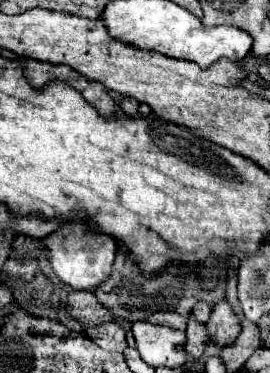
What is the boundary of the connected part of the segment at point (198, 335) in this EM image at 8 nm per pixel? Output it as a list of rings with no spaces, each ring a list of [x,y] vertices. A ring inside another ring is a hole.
[[[191,313],[189,315],[189,321],[187,321],[187,349],[189,349],[189,355],[191,357],[201,357],[203,355],[203,347],[207,345],[209,341],[209,331],[205,327],[205,323],[199,323],[195,319],[195,315]]]

